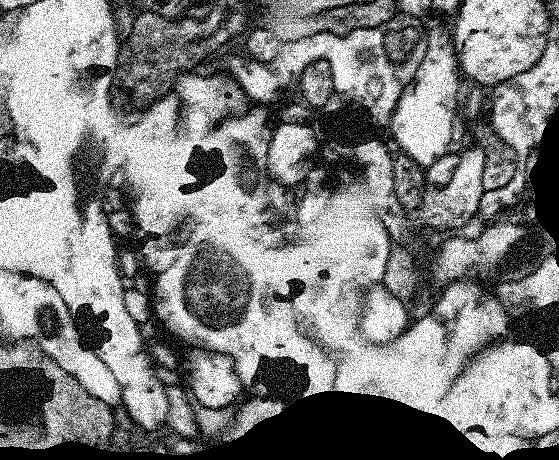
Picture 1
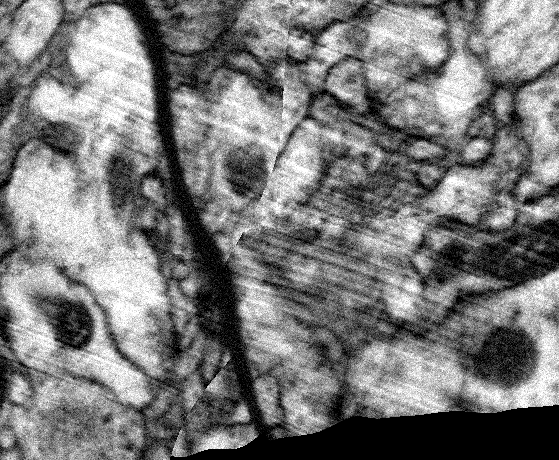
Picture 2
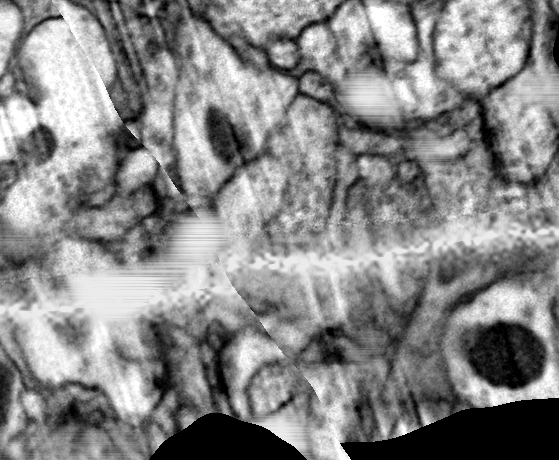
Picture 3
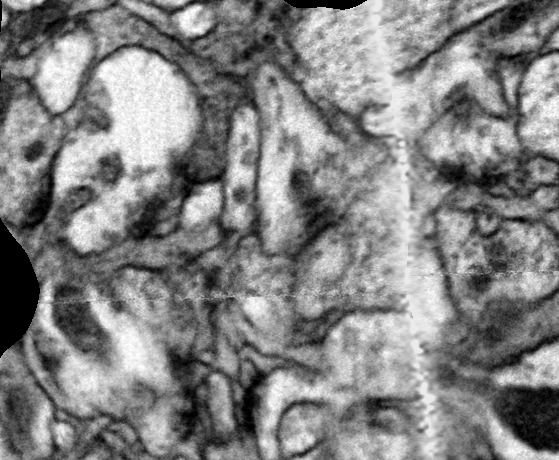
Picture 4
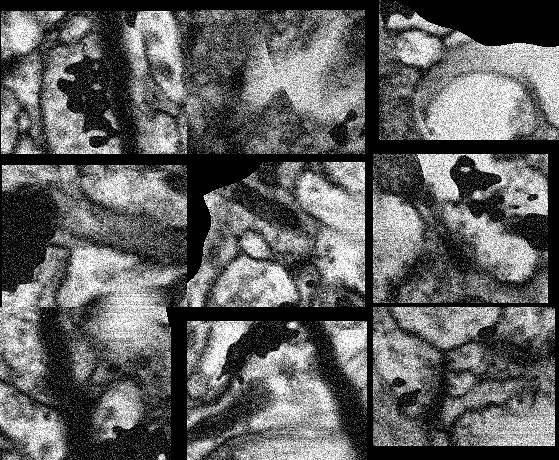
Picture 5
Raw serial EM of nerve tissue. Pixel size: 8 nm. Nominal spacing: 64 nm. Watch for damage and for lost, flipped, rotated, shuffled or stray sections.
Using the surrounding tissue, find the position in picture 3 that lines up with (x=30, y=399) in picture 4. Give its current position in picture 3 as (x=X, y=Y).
(x=1, y=373)

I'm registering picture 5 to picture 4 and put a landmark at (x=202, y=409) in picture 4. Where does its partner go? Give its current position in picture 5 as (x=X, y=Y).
(x=211, y=131)

